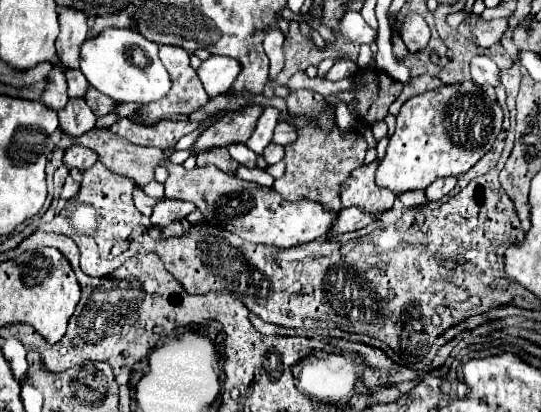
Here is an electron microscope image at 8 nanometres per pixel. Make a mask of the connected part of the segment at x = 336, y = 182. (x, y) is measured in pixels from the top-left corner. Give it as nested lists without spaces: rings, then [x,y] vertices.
[[[309,121],[305,127],[297,127],[297,139],[291,145],[285,145],[285,175],[281,179],[275,179],[275,191],[285,199],[313,197],[325,207],[333,207],[335,211],[339,211],[339,189],[347,175],[363,165],[365,153],[367,143],[355,131],[341,135],[337,125],[331,131],[323,131],[315,121]]]

